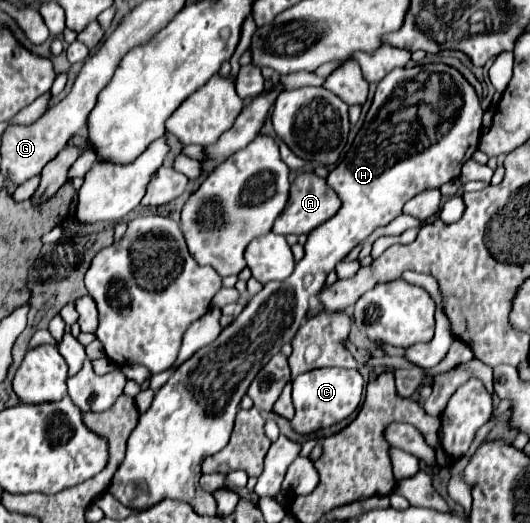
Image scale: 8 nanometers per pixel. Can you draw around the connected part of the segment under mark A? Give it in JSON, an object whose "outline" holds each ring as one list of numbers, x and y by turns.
{"outline":[[298,173,296,181,290,187,290,199,286,209,280,213,280,217,274,223,274,233,278,235,302,235,302,233,310,233,314,227,322,225,324,221,328,221,330,217,334,217,340,209,340,199,338,195,326,185,326,181,314,173]]}

